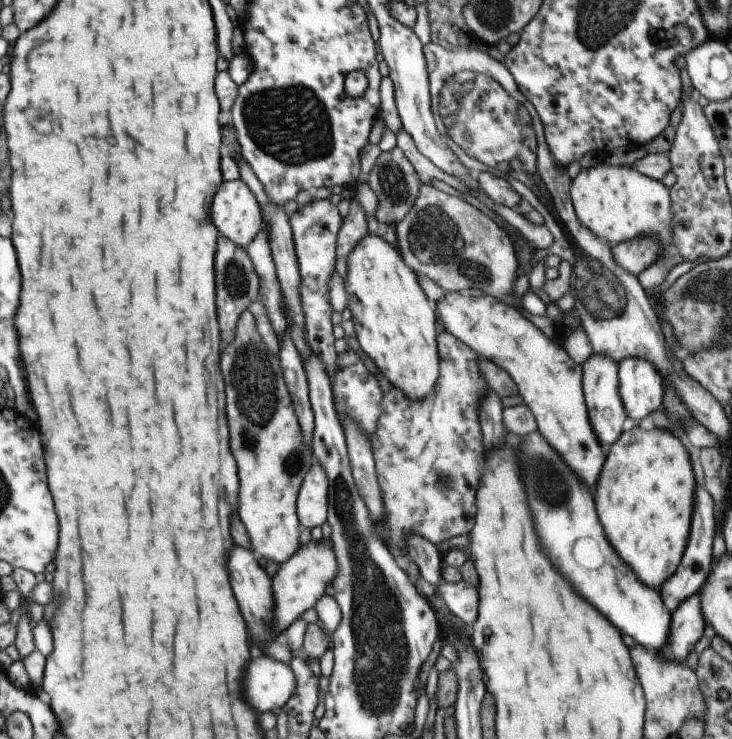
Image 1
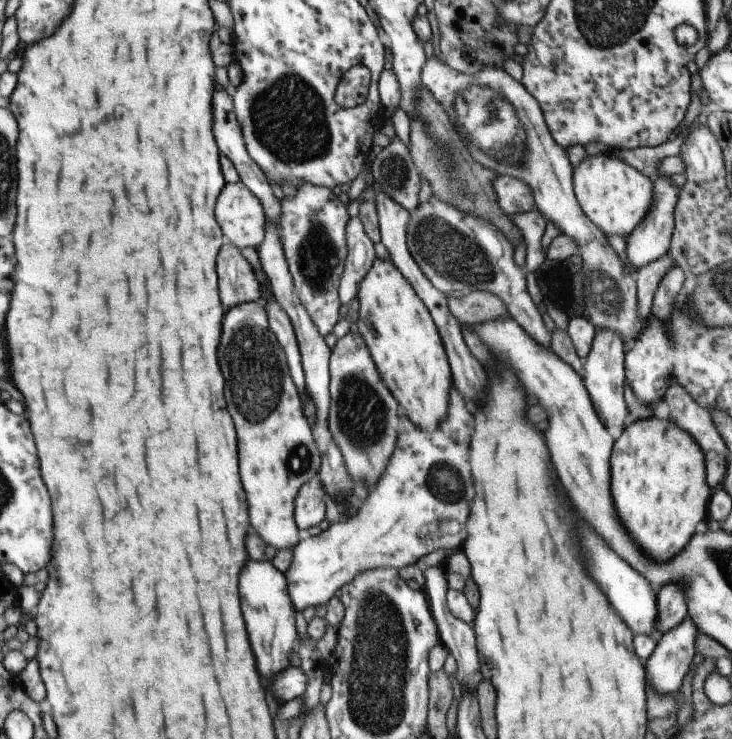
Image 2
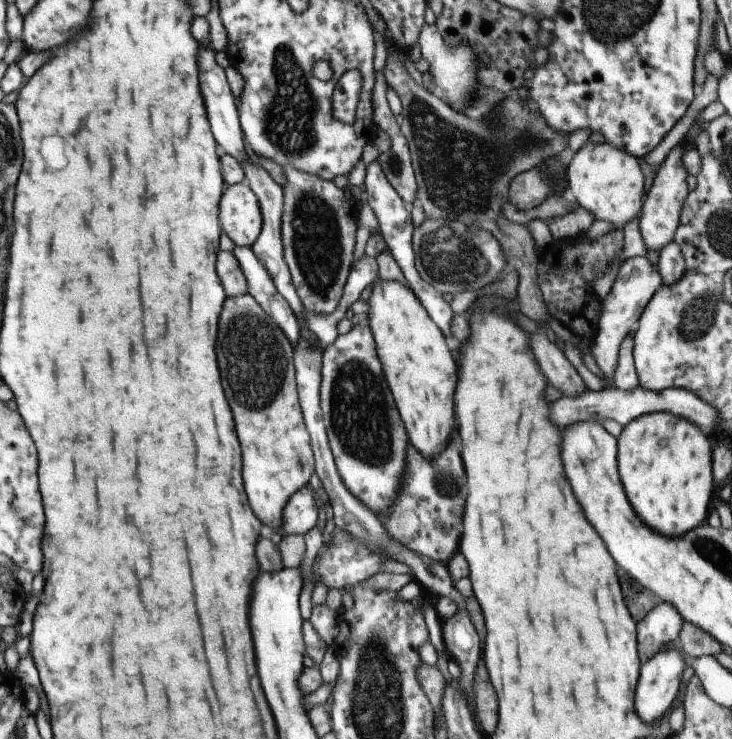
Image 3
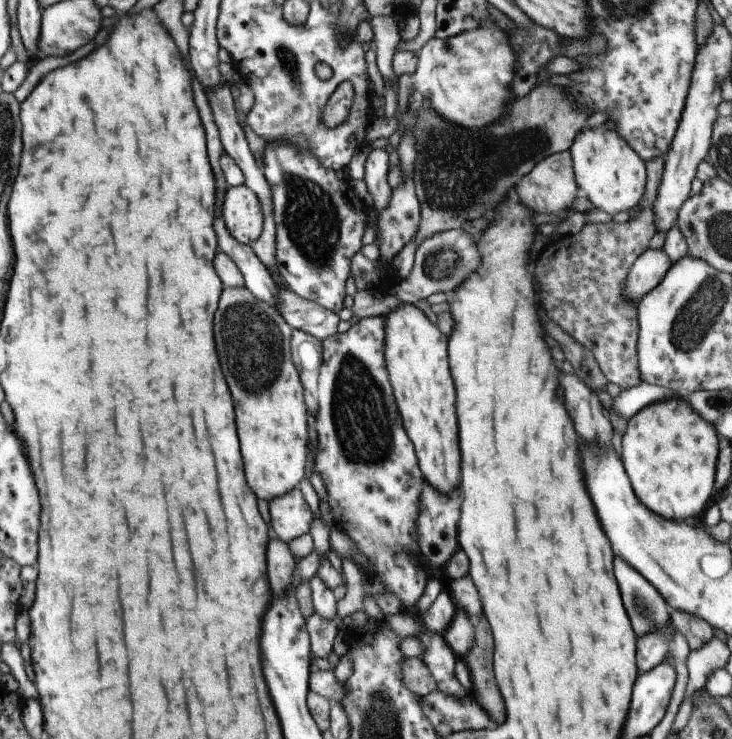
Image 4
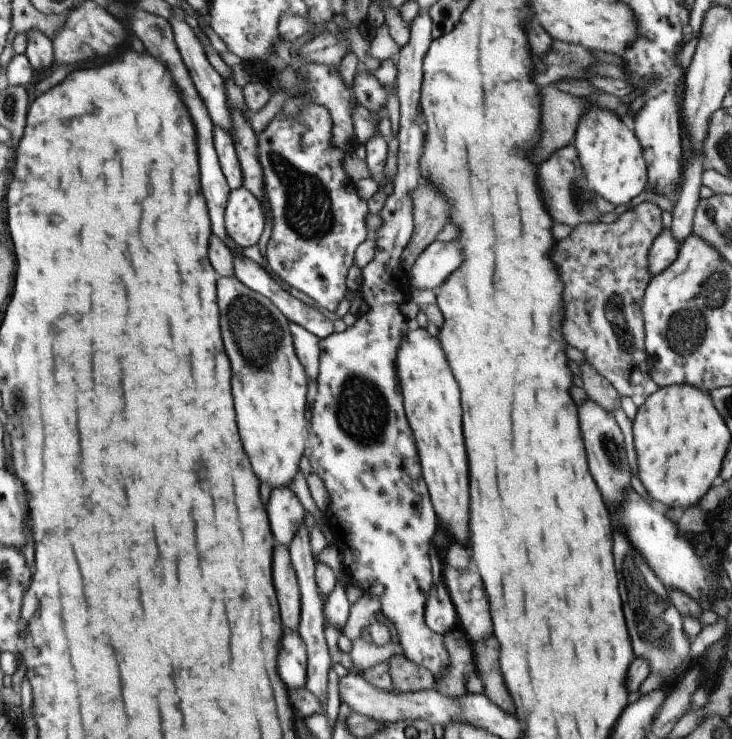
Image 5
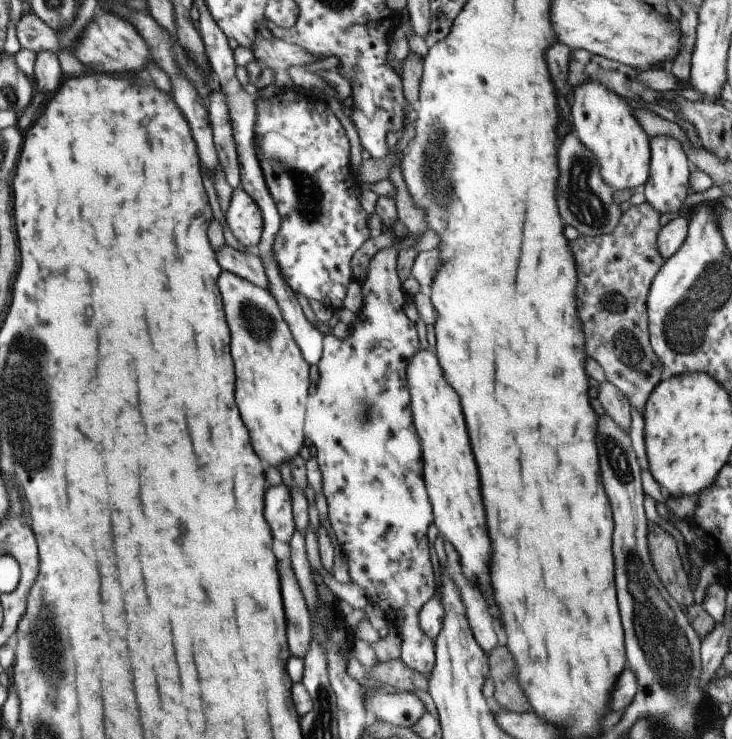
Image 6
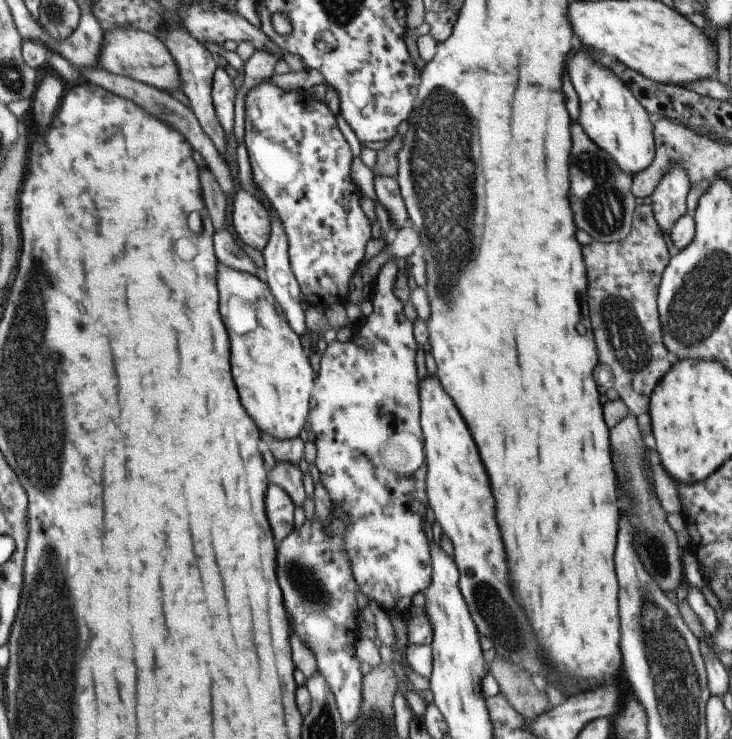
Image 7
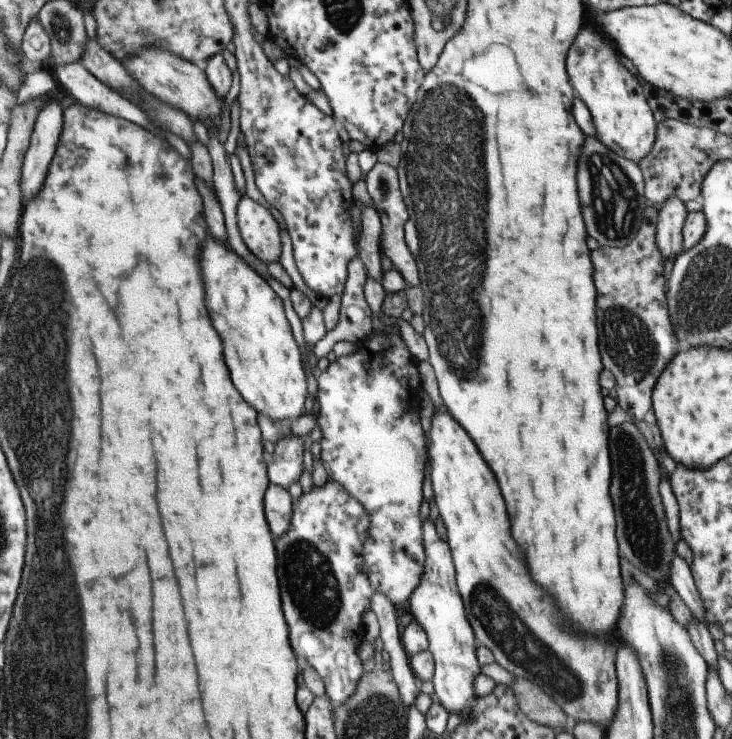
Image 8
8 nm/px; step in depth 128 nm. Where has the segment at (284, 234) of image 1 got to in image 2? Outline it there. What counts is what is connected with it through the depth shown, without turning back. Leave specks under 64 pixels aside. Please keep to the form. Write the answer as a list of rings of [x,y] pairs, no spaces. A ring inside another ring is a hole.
[[[218,83],[214,84],[214,136],[218,136],[218,148],[220,148],[220,152],[226,155],[235,164],[240,181],[242,181],[262,203],[267,220],[270,219],[279,225],[281,202],[272,193],[272,186],[268,183],[268,179],[264,175],[265,172],[248,154],[242,129],[235,113],[233,96],[230,96],[224,87],[220,88]]]

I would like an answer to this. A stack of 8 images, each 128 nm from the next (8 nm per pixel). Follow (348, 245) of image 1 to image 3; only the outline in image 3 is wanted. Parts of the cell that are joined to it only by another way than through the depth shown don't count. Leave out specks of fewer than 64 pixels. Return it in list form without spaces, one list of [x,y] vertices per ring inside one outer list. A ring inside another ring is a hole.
[[[364,254],[362,259],[351,267],[339,306],[333,313],[318,315],[314,311],[305,312],[303,322],[322,348],[336,340],[339,335],[336,329],[338,322],[344,318],[346,310],[360,298],[364,288],[376,278],[378,278],[376,259]]]

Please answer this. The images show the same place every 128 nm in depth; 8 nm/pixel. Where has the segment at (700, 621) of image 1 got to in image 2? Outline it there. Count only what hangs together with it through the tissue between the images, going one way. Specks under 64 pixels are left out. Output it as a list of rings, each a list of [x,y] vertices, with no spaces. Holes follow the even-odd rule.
[[[688,616],[677,627],[664,633],[656,640],[656,648],[653,653],[647,658],[645,665],[645,680],[647,690],[655,690],[662,697],[674,695],[678,692],[682,680],[691,670],[693,666],[692,659],[694,658],[695,642],[699,630],[693,619]]]

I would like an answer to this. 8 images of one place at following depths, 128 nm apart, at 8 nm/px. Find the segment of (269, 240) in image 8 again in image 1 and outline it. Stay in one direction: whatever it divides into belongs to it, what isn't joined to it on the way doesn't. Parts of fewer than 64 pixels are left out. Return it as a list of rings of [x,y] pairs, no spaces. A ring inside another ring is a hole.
[[[242,179],[220,185],[210,216],[220,234],[242,248],[246,248],[263,229],[260,205]]]

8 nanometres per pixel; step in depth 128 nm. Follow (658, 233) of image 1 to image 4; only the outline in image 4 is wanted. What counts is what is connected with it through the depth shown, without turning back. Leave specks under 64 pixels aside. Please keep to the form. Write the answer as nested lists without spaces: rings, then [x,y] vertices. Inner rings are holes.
[[[604,125],[586,128],[576,136],[569,152],[580,195],[586,196],[595,208],[614,216],[630,211],[643,198],[647,182],[646,163],[616,130]]]

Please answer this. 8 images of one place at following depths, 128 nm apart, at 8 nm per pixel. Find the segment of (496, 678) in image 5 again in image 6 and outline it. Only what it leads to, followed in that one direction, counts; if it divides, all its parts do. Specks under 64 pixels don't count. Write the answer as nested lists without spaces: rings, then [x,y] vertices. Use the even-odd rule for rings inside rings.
[[[498,646],[489,655],[489,671],[494,681],[494,698],[502,709],[528,712],[530,704],[516,680],[514,658],[506,646]]]

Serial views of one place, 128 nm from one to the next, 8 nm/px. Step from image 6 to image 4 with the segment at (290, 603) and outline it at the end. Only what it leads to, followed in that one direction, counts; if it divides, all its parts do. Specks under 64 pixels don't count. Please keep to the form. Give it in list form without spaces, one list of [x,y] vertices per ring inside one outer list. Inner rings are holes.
[[[270,540],[266,560],[268,560],[268,576],[274,596],[278,596],[278,592],[287,592],[296,562],[288,550],[288,545],[280,540]]]

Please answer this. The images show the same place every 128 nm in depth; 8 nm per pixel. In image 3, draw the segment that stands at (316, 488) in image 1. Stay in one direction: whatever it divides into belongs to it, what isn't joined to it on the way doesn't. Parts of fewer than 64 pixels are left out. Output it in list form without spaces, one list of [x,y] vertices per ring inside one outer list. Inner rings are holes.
[[[302,487],[283,508],[281,535],[305,535],[318,524],[318,508],[312,492]]]

